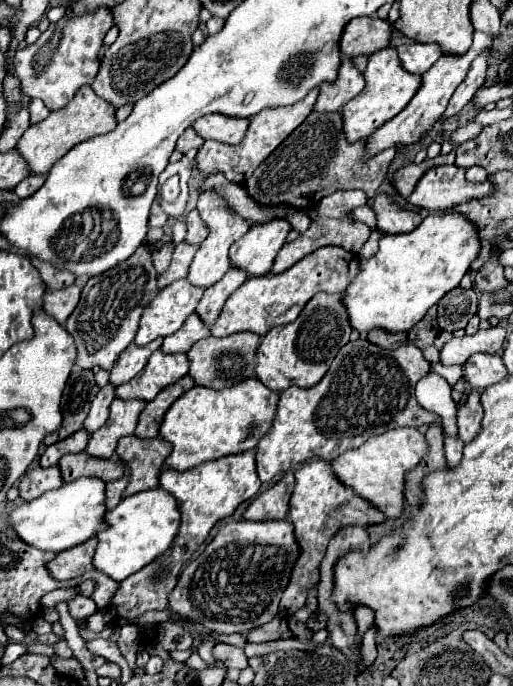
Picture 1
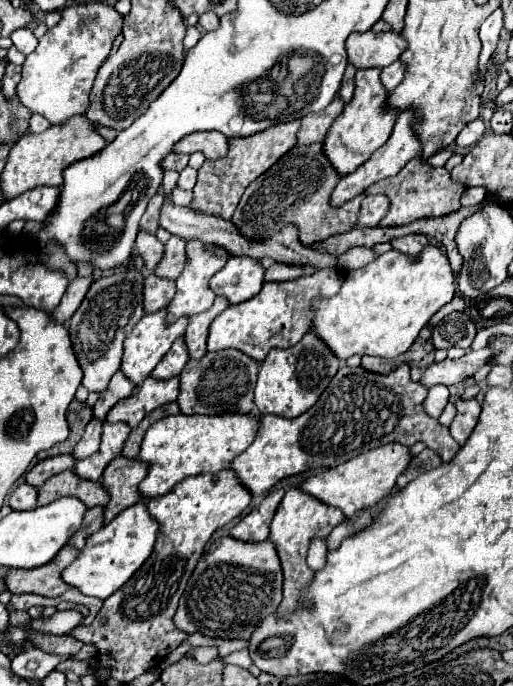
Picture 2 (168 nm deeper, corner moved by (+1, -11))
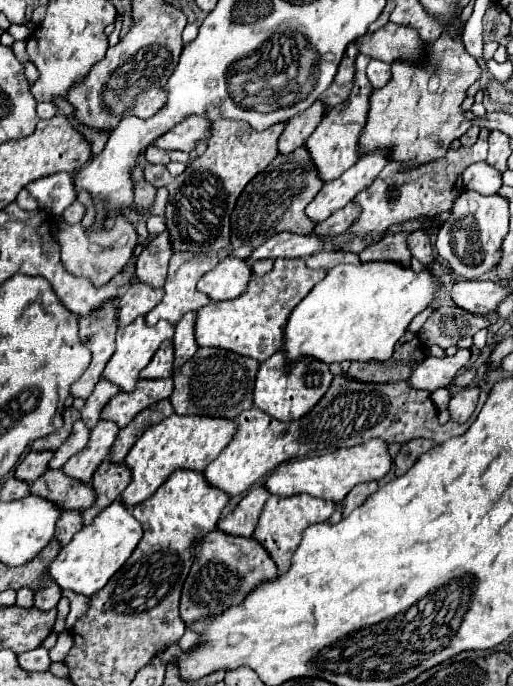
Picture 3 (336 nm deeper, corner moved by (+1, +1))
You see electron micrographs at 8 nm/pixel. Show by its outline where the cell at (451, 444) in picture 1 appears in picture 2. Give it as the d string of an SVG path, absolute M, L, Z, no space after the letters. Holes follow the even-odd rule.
M344 364L336 372L336 376L330 380L328 388L322 392L318 402L302 416L284 418L284 416L264 414L260 420L260 430L258 430L256 440L252 442L252 446L248 450L244 450L232 462L230 468L236 470L240 482L254 496L260 496L260 494L268 492L282 478L288 478L288 476L294 476L294 474L300 474L306 470L314 470L314 468L338 466L358 454L364 454L364 452L378 448L382 444L388 444L388 442L400 442L406 446L412 446L414 442L424 442L428 448L436 450L444 462L450 462L454 458L454 454L460 450L460 446L454 442L454 438L450 436L450 430L446 426L442 426L438 420L430 418L422 410L422 400L426 398L426 392L428 392L428 388L424 384L414 382L410 378L408 364L400 364L390 374L376 374L376 372L364 370L362 366L350 368Z

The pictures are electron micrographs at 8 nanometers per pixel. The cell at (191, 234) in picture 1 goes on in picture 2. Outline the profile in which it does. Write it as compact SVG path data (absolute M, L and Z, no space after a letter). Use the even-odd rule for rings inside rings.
M172 236L166 242L166 252L162 262L156 268L156 276L166 276L166 278L178 278L182 274L182 268L188 264L186 256L186 240L180 236Z

